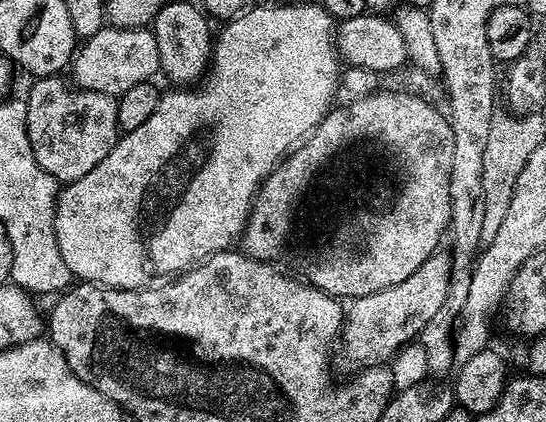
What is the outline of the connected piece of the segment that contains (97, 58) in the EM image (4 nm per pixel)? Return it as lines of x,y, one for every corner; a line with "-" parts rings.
110,24
104,25
78,47
73,58
73,70
74,66
74,85
78,89
112,96
124,94
133,88
133,84
152,81
156,77
154,74
158,75
161,70
157,40
150,29
141,26
123,28

